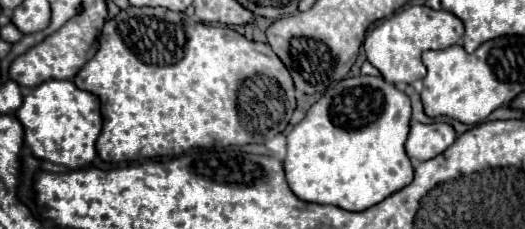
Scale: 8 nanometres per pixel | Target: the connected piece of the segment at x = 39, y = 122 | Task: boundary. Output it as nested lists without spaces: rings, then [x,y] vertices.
[[[47,80],[31,88],[17,110],[17,120],[23,126],[27,148],[39,160],[77,170],[91,164],[97,156],[95,142],[103,124],[99,118],[99,102],[95,102],[85,90],[79,90],[71,80]]]

